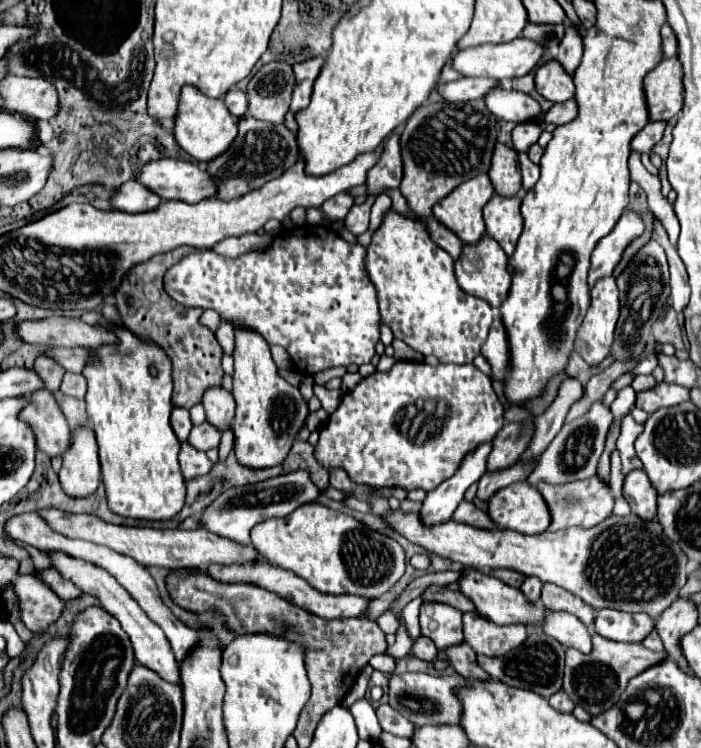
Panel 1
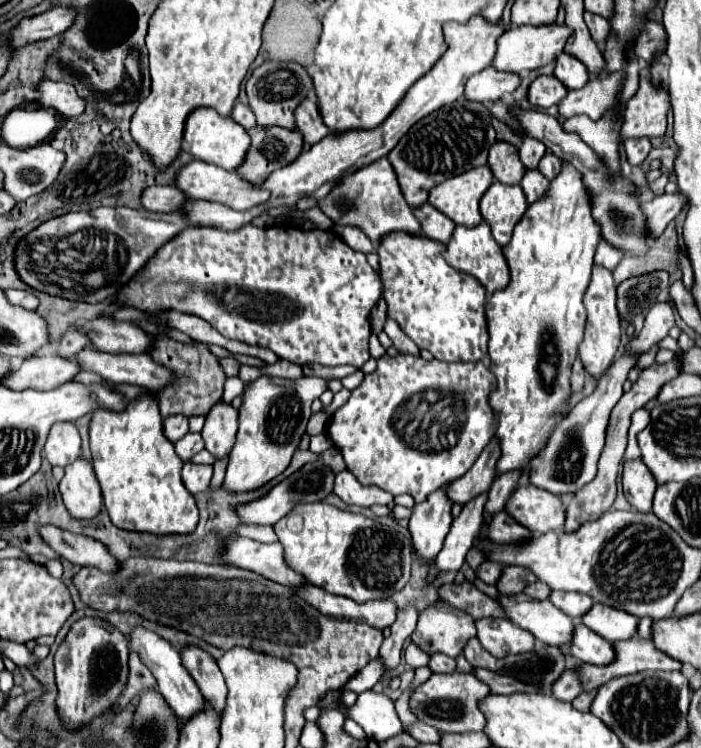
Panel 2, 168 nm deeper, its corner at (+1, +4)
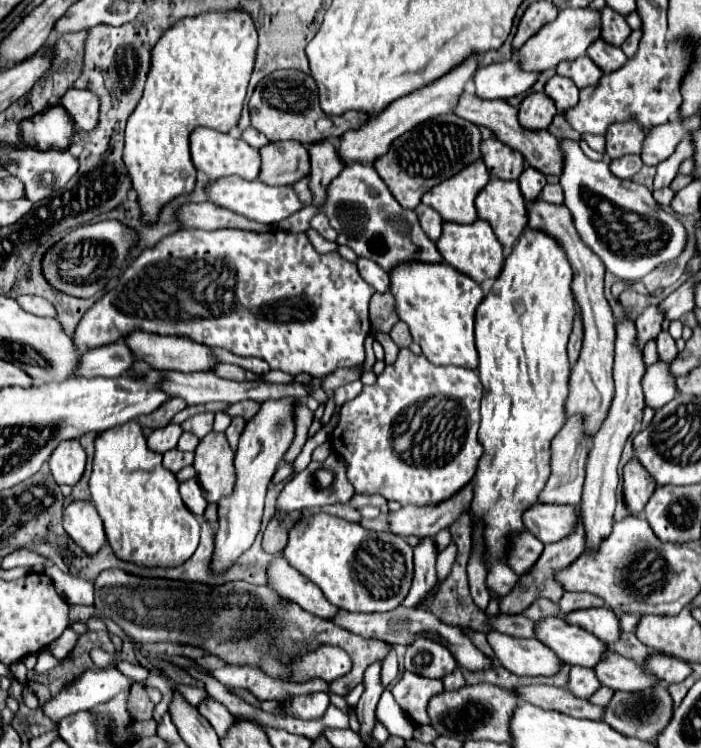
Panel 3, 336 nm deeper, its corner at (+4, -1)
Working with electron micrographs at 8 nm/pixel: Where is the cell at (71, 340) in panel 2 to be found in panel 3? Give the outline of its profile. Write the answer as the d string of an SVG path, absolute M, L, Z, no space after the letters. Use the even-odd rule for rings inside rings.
M224 228L224 230L178 230L166 238L162 238L154 248L144 250L120 276L118 284L108 290L92 308L88 308L88 312L82 316L76 332L74 332L74 344L84 350L84 348L98 348L104 344L112 344L118 342L122 338L126 338L128 334L136 332L136 330L144 330L144 332L154 332L154 334L170 334L170 336L184 336L190 338L192 342L200 342L206 346L218 346L224 348L236 356L254 356L254 358L262 358L270 364L272 370L282 370L288 374L300 374L306 372L310 376L316 378L324 378L328 374L332 374L338 368L352 368L358 366L360 362L364 362L364 340L366 334L370 334L370 320L368 320L368 302L372 298L374 290L372 286L368 286L362 276L358 274L356 266L348 260L344 260L338 252L330 252L330 254L318 254L314 250L314 246L310 244L306 234L292 234L292 232L284 232L284 230L274 230L272 234L254 234L254 232L246 232L246 230L232 230L232 228Z

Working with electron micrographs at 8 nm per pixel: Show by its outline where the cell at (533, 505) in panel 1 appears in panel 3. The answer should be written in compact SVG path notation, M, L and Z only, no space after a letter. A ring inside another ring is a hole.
M536 504L524 512L524 526L540 542L552 544L564 540L578 526L578 514L574 506Z

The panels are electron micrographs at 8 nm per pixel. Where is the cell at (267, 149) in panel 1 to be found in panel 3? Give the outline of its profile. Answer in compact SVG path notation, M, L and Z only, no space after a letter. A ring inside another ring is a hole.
M270 142L260 150L260 156L260 180L268 186L292 186L310 174L308 150L300 142Z

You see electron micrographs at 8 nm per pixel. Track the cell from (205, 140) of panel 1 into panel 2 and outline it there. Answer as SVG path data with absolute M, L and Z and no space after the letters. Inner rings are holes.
M199 107L199 109L193 109L193 113L189 113L189 117L185 121L183 141L185 141L185 147L189 149L189 153L195 155L195 159L219 165L227 171L233 171L241 165L241 161L247 153L247 147L249 147L249 135L239 123L235 123L231 117L223 117L215 109L207 109L207 107Z

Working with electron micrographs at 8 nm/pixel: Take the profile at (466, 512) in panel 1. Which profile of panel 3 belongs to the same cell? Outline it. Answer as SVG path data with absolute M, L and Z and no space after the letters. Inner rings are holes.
M522 532L522 534L516 534L512 538L512 546L508 550L508 566L518 574L526 574L534 564L536 564L536 558L540 558L542 554L542 548L544 544L534 538L530 532Z

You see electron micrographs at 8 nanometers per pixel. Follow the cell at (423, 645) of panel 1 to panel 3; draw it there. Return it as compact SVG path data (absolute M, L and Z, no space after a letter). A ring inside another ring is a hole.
M458 668L452 674L448 674L442 682L444 682L446 690L460 690L462 686L466 686L466 680L464 680L464 676L462 676L462 672Z

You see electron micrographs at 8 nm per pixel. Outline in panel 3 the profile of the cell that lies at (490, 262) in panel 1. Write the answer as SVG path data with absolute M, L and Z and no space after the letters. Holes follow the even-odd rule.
M476 220L472 224L444 222L442 236L440 236L440 240L436 240L436 248L450 266L454 266L458 272L470 276L478 284L482 284L488 278L496 278L502 270L502 264L504 264L502 244L494 236L490 224L484 220Z

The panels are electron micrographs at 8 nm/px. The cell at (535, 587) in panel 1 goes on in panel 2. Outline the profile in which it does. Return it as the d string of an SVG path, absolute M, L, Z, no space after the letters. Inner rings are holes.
M535 581L533 585L527 585L525 593L527 593L529 597L533 597L533 599L547 599L549 593L551 593L551 589L549 589L547 585L543 585L541 581Z

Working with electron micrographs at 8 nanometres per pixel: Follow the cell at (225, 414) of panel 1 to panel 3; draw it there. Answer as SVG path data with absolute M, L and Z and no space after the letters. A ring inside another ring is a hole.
M210 432L202 438L196 448L194 470L208 504L218 504L222 498L232 494L236 482L234 452L224 434Z

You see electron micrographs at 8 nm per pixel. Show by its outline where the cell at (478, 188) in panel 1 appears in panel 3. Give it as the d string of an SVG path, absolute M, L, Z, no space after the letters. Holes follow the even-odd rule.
M472 162L472 166L464 166L460 174L448 178L448 182L440 182L440 186L428 190L428 194L422 198L422 204L434 208L444 222L470 224L478 218L474 208L476 194L488 184L488 180L490 174L484 162Z

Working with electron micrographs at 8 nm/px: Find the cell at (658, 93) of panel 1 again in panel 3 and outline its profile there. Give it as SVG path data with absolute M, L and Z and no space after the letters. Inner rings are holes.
M636 122L612 124L606 132L606 154L610 160L626 154L640 154L642 140L644 130Z

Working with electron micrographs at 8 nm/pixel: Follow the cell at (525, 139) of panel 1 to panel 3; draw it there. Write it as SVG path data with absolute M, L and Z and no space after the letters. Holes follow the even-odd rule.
M528 168L522 172L522 176L518 178L518 184L520 184L520 190L522 190L522 196L526 202L532 202L540 196L542 188L546 186L546 178L542 172L534 170L534 168Z

